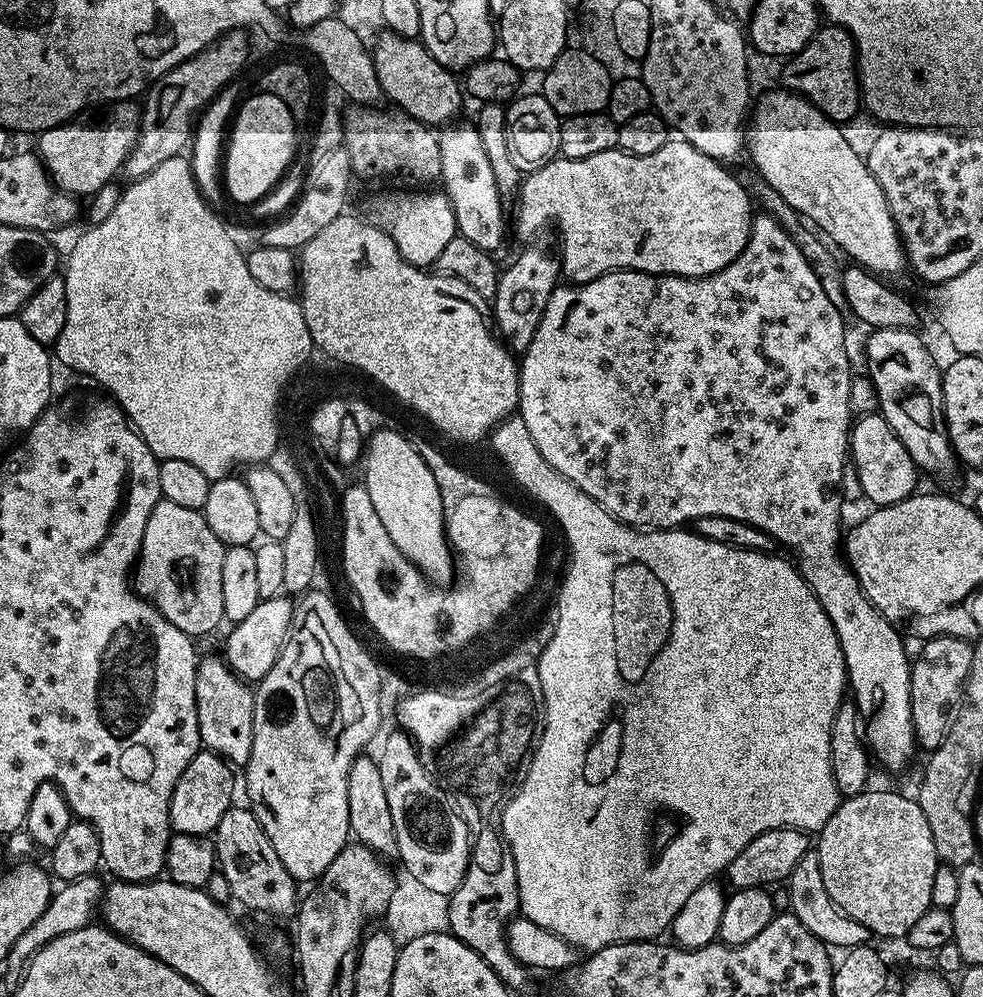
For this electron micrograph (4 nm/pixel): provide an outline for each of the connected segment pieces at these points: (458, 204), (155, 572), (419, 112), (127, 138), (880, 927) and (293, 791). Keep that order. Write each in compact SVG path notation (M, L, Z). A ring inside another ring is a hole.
M471 123L455 124L445 127L438 136L441 158L439 183L452 204L457 233L474 242L474 246L483 252L495 253L504 238L502 195L495 184L478 130Z
M160 499L146 522L134 564L134 591L153 604L178 630L199 638L224 620L222 558L225 544L210 530L203 511Z
M381 31L376 40L376 48L371 49L372 61L376 77L380 83L380 91L385 97L393 100L395 107L423 124L444 126L453 119L452 115L460 108L462 84L449 69L443 68L439 62L424 49L419 39L407 40L393 32Z
M116 102L105 107L101 111L105 112L93 120L80 118L39 133L40 162L61 192L67 192L73 198L87 198L102 186L113 183L115 176L112 175L123 169L124 159L138 139L142 116L137 105L135 108L132 104L135 103Z
M865 790L857 796L850 796L841 799L840 805L834 810L834 814L826 822L826 826L820 829L818 839L820 846L815 852L821 862L822 881L826 886L826 892L832 903L844 912L855 922L860 922L862 926L869 928L871 935L878 936L900 936L907 937L910 926L914 926L914 922L918 922L918 918L922 918L922 914L926 914L926 910L932 907L932 899L930 898L930 890L934 890L934 874L938 867L936 851L934 850L934 834L930 834L930 822L926 822L926 814L922 814L922 806L919 799L903 796L900 792L872 792L873 790Z
M309 590L295 601L292 610L292 624L288 628L288 638L285 640L280 657L274 662L274 666L270 666L270 670L265 676L258 681L254 688L254 742L250 746L250 758L246 765L244 780L248 783L248 800L253 814L258 818L258 822L262 822L262 830L266 830L266 838L270 838L270 846L274 846L274 851L278 853L278 858L282 858L282 866L286 866L286 870L290 870L290 874L297 882L315 882L320 879L320 875L326 870L326 866L330 866L330 862L334 862L334 858L338 858L338 854L343 850L345 844L350 840L350 829L348 826L348 799L346 798L346 786L348 785L348 775L350 774L350 766L356 761L357 756L376 736L376 730L382 723L382 717L379 710L380 698L380 677L382 673L381 666L376 665L376 660L367 652L367 648L362 643L361 637L356 633L352 633L348 629L348 624L344 621L342 613L336 609L336 604L324 592L316 592L317 590ZM336 623L336 629L333 632L327 632L328 624ZM336 644L352 644L352 652L356 652L356 660L348 660L348 664L352 664L352 688L356 688L356 692L352 692L352 696L344 696L344 716L340 716L340 712L336 712L336 704L332 704L332 692L336 692L336 688L332 688L332 684L328 684L328 672L320 672L320 652L336 652Z

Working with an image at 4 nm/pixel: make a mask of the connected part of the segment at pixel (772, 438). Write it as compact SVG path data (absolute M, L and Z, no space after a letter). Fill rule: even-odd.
M756 214L752 218L752 234L747 244L722 270L709 276L655 276L649 272L621 270L603 272L585 284L569 283L568 288L557 286L552 289L544 306L544 313L538 322L530 346L519 357L518 371L518 414L534 438L538 454L552 471L562 474L580 492L586 493L598 506L602 506L615 520L620 520L637 530L676 530L697 518L717 516L738 518L738 522L750 522L758 530L766 530L776 539L781 549L789 548L800 559L798 571L810 590L818 598L826 618L838 634L838 642L844 655L846 684L856 695L855 707L861 717L869 716L868 729L862 732L867 747L874 753L874 760L884 768L896 772L904 768L918 752L916 735L912 729L912 699L910 678L912 666L910 652L904 649L905 637L866 598L858 578L842 555L842 528L840 532L840 504L832 487L843 481L844 467L849 463L848 433L853 413L849 408L850 390L854 379L852 364L848 361L848 348L844 345L844 320L841 309L826 298L810 262L794 246L794 238L782 230L773 216Z

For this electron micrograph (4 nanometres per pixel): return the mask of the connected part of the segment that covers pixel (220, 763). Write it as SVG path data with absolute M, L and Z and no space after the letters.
M201 750L188 763L186 770L178 778L170 798L168 823L173 833L181 832L191 836L207 836L215 833L218 822L222 822L222 814L233 807L232 791L236 788L236 780L232 777L233 765L223 760L216 752Z

